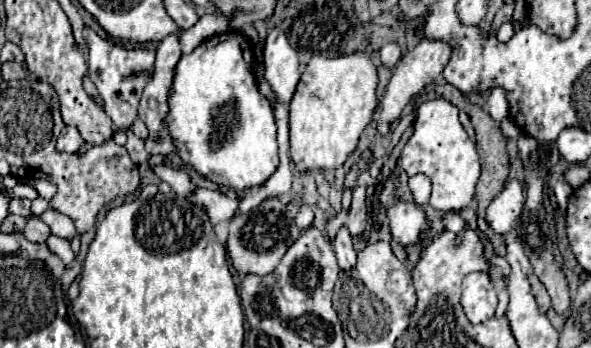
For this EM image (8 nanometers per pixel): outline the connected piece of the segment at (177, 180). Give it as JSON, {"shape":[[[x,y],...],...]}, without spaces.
{"shape":[[[162,165],[162,167],[160,167],[160,179],[162,179],[162,181],[168,181],[168,183],[172,185],[172,189],[174,189],[178,195],[184,195],[184,197],[190,197],[190,195],[192,195],[192,189],[198,189],[198,187],[192,183],[190,175],[188,175],[186,171],[182,171],[182,169],[172,169],[172,167]]]}

